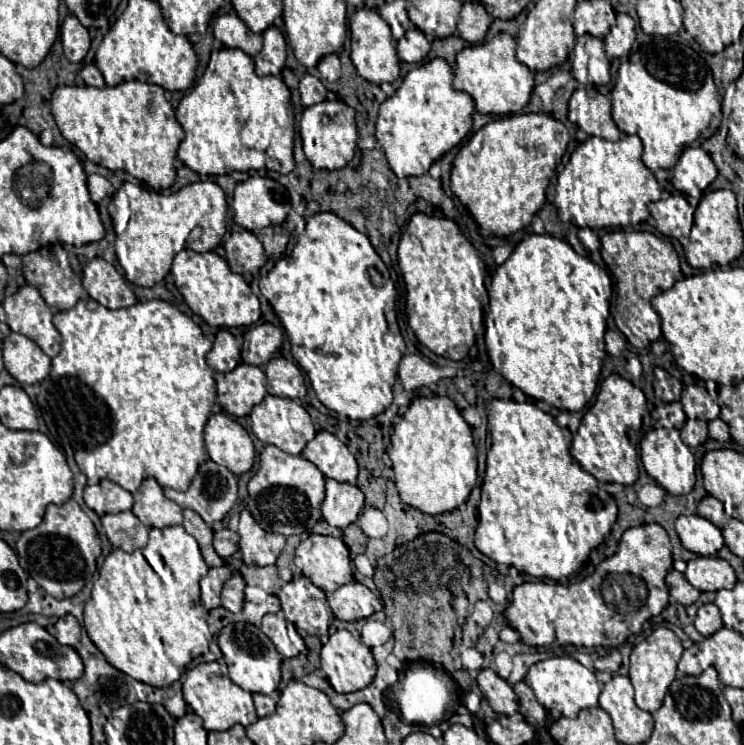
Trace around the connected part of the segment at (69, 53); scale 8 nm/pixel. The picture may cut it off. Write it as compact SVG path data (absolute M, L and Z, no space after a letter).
M66 16L66 20L60 26L60 40L64 48L64 56L70 62L82 62L90 48L90 36L88 30L78 22L76 16Z

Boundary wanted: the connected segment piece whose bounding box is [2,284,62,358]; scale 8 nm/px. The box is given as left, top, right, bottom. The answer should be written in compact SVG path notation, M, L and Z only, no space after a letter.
M22 286L2 303L12 332L34 340L50 358L60 352L60 332L52 324L52 312L34 286Z

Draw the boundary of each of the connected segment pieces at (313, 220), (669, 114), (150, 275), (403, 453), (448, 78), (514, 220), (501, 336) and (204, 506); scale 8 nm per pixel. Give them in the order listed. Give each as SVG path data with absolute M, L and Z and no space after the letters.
M332 212L310 216L294 250L278 260L268 276L260 280L260 292L282 320L292 344L292 356L308 374L318 400L326 408L352 420L368 420L390 406L392 386L406 344L394 312L394 282L366 234L358 232Z
M656 36L654 42L640 46L634 54L621 61L616 76L616 84L610 93L612 118L618 128L626 134L638 134L644 144L644 164L656 172L660 168L672 168L678 162L678 156L688 146L700 146L710 138L722 121L721 102L718 90L714 86L712 72L704 58L686 44L678 44L670 38Z
M126 182L122 188L112 196L112 202L108 206L108 212L112 216L112 224L116 230L116 254L120 260L120 266L126 274L126 278L136 286L154 286L164 280L164 276L170 272L172 258L184 250L192 248L194 252L210 252L222 243L226 232L226 196L224 190L216 182L194 182L184 186L176 193L163 193L150 191L141 185Z
M446 396L416 398L390 436L388 456L400 498L426 514L444 514L466 502L476 484L476 446L472 430Z
M434 58L410 70L394 96L380 104L376 138L398 178L422 176L448 150L458 146L472 128L474 100L452 88L452 68L444 58Z
M544 112L504 116L504 118L488 122L476 134L472 134L472 138L460 148L458 156L454 158L452 190L462 200L462 204L470 208L470 212L480 224L482 234L508 236L532 222L532 216L546 202L548 178L554 174L554 168L558 160L562 158L562 154L566 152L568 142L570 142L568 128L560 120L556 120L552 114L544 114Z
M530 234L524 237L517 245L514 254L502 264L498 266L496 274L492 276L492 284L488 288L489 310L484 318L484 332L486 332L486 348L488 348L488 356L490 362L494 366L496 372L500 372L510 384L514 384L516 388L520 388L524 394L528 394L533 400L548 402L552 406L556 406L558 410L582 410L590 398L596 392L598 386L598 376L601 374L602 362L606 357L606 348L604 343L604 335L607 330L607 320L609 316L614 318L616 289L613 281L610 279L609 272L604 267L594 264L592 260L580 256L574 252L574 248L560 240L554 238L550 234Z
M206 460L196 478L186 492L176 492L172 488L164 490L164 496L174 500L182 508L196 510L202 520L212 526L212 522L222 520L236 500L238 478L224 466Z

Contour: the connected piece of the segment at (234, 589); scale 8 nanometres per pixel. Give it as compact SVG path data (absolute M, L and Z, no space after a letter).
M234 574L222 588L222 608L230 612L240 612L244 606L244 580L240 574Z

